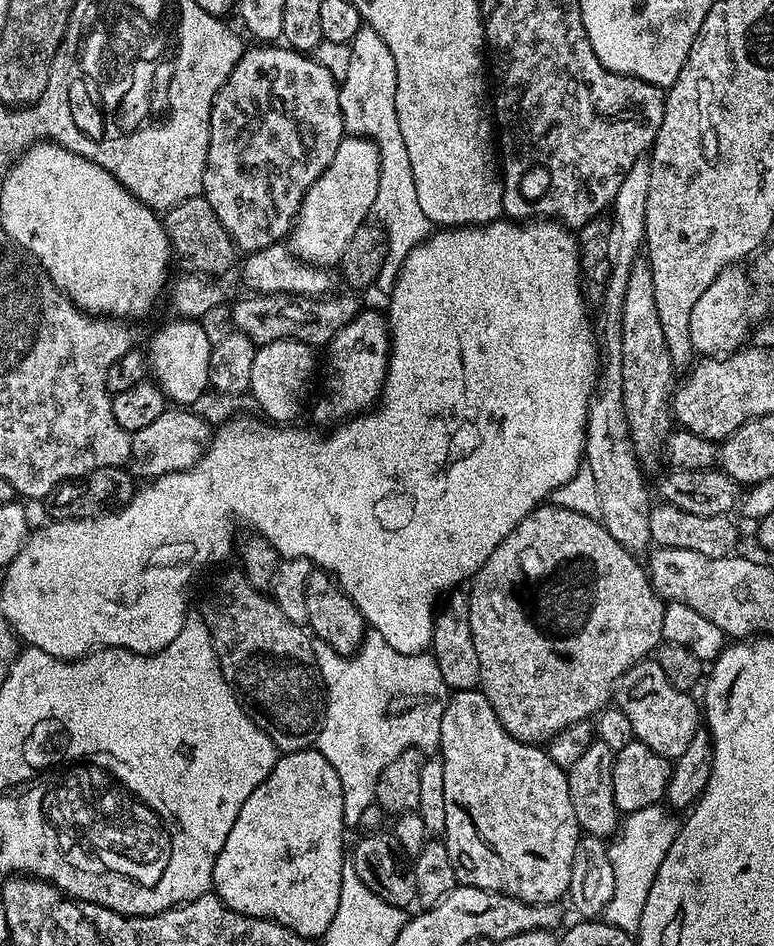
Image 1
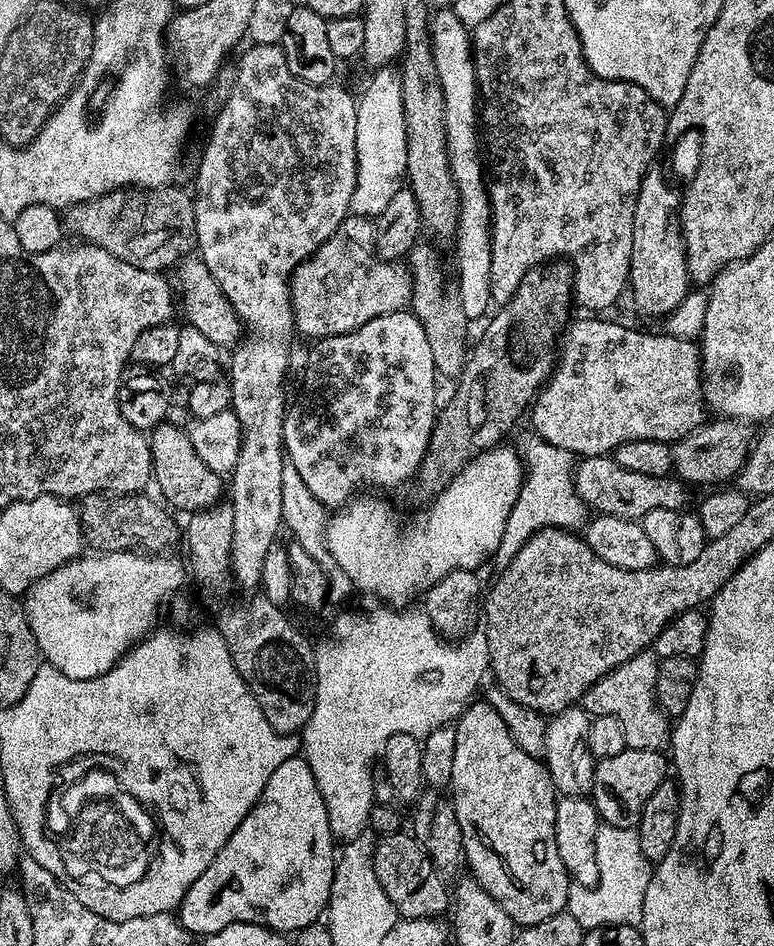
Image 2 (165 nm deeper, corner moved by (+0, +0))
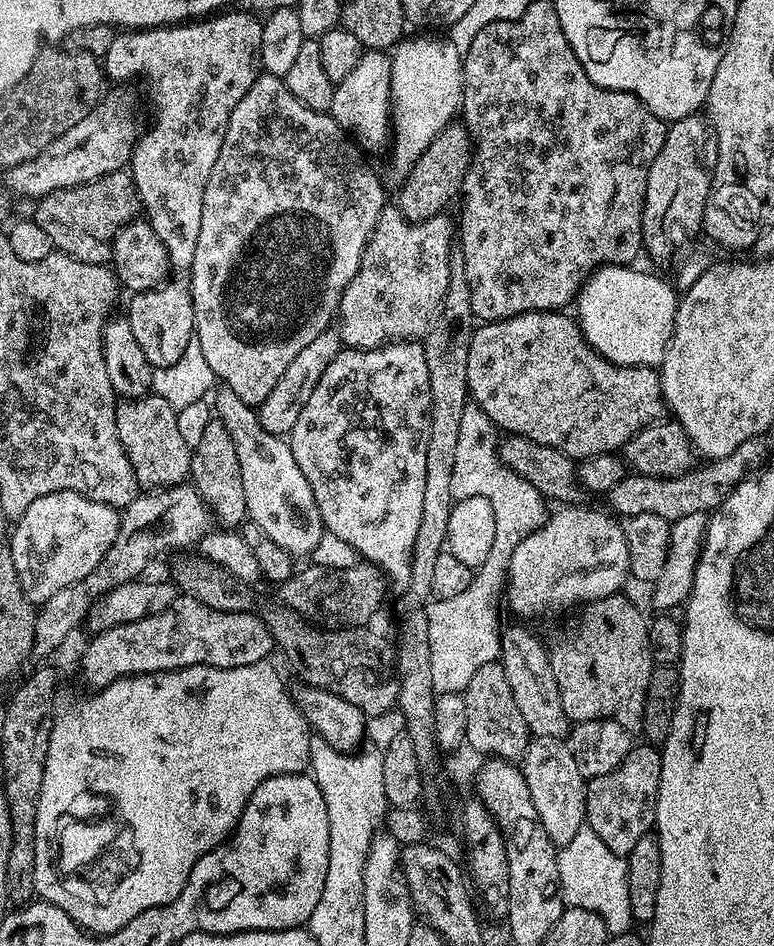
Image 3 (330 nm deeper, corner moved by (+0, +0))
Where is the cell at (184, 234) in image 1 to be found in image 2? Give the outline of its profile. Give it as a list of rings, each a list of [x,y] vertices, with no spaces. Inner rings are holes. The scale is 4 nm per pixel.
[[[176,187],[115,188],[105,196],[73,204],[63,213],[63,231],[73,232],[81,241],[97,244],[138,270],[163,273],[163,268],[171,269],[191,257],[196,248],[193,197]]]

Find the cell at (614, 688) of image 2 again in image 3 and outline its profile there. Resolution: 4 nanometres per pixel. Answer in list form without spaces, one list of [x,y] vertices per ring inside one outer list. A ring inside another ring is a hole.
[[[617,594],[602,597],[583,605],[584,613],[576,620],[572,632],[560,636],[548,652],[548,661],[554,670],[554,682],[558,682],[558,694],[562,698],[562,710],[569,721],[613,720],[629,734],[640,734],[644,730],[644,703],[646,686],[650,686],[650,674],[654,661],[650,654],[648,637],[649,621],[624,597]]]

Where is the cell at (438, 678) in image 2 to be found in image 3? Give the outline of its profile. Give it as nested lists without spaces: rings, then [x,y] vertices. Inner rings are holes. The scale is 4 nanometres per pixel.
[[[467,406],[462,410],[462,418],[458,422],[458,446],[454,450],[454,478],[450,478],[452,495],[456,498],[465,496],[485,496],[490,502],[490,510],[494,510],[494,546],[490,546],[490,554],[486,554],[486,562],[475,569],[474,575],[467,586],[461,587],[457,596],[448,596],[431,601],[426,608],[427,625],[430,639],[430,672],[433,689],[437,693],[463,692],[474,676],[478,667],[488,665],[501,657],[500,634],[502,623],[496,617],[495,600],[501,599],[505,591],[506,573],[511,555],[515,547],[530,533],[538,530],[546,519],[544,512],[545,497],[541,496],[526,478],[514,474],[500,461],[498,451],[498,429],[488,415],[475,406]]]

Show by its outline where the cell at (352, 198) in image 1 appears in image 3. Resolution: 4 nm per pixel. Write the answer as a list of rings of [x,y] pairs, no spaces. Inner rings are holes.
[[[416,34],[401,39],[391,49],[390,70],[390,149],[392,165],[388,172],[403,182],[414,162],[422,159],[426,146],[447,124],[457,119],[464,102],[464,57],[454,42],[444,34]]]

